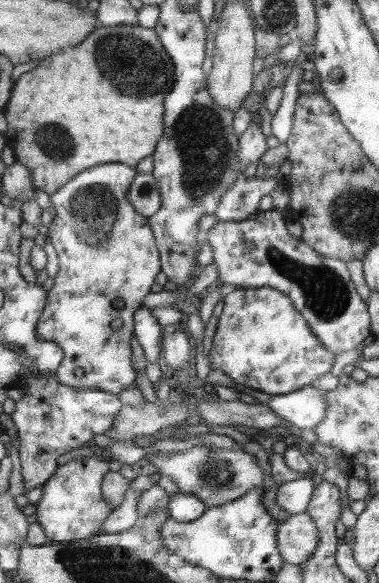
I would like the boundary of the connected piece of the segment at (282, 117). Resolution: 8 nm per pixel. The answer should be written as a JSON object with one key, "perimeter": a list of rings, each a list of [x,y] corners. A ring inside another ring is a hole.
{"perimeter":[[[295,62],[290,65],[294,67],[294,70],[288,74],[284,91],[282,91],[282,99],[274,115],[270,116],[270,133],[272,137],[276,137],[278,143],[285,143],[290,135],[295,102],[299,97],[297,85],[302,81],[303,70],[298,68]]]}

